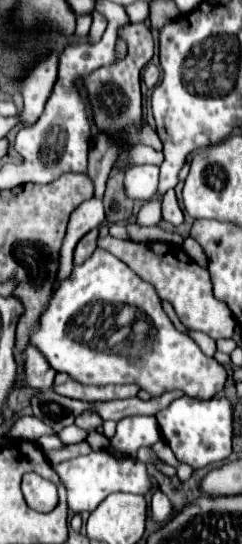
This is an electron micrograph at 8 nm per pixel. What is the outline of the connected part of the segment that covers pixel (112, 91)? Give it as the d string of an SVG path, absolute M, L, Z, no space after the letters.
M132 23L128 27L122 27L120 37L124 37L128 41L126 59L116 65L110 65L110 67L100 67L84 79L88 95L90 95L96 125L100 131L106 131L112 135L122 135L128 125L140 123L140 119L142 119L140 71L152 59L152 53L154 53L154 41L152 41L150 27L144 23Z

